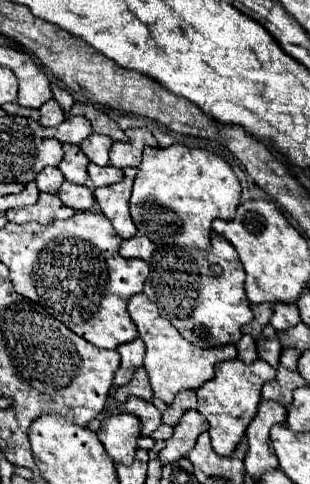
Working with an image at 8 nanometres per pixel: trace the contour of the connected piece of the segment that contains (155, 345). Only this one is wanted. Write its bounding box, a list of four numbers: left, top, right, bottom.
[128,293,236,403]

